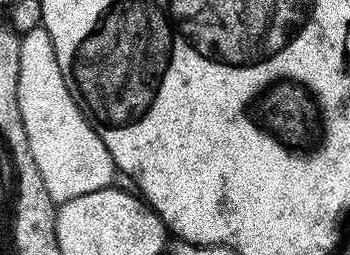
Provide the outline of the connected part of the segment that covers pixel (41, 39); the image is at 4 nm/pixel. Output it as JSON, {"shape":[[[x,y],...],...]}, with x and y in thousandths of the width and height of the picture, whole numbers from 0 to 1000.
{"shape":[[[120,106],[86,118],[57,153],[51,420],[63,435],[63,482],[74,498],[97,639],[109,639],[109,671],[131,714],[131,749],[143,749],[149,788],[163,796],[209,788],[223,780],[223,765],[257,765],[257,749],[303,741],[323,722],[326,651],[314,592],[303,592],[303,561],[291,561],[291,545],[280,545],[280,529],[257,498],[257,482],[234,451],[229,424],[211,404],[211,388],[177,310],[177,278],[166,263],[166,231],[154,216],[154,169],[137,125]]]}

